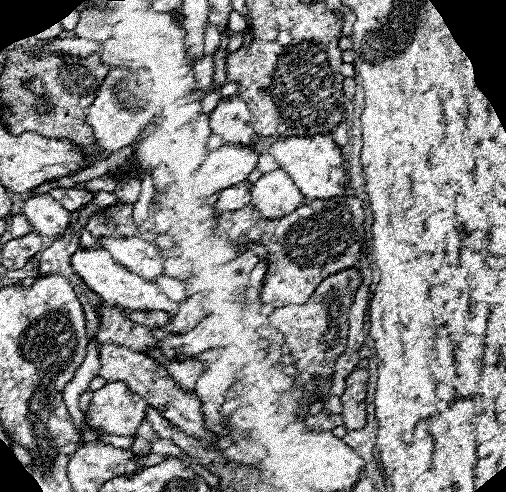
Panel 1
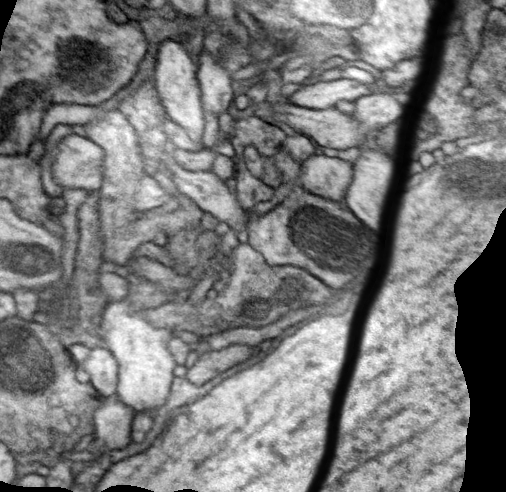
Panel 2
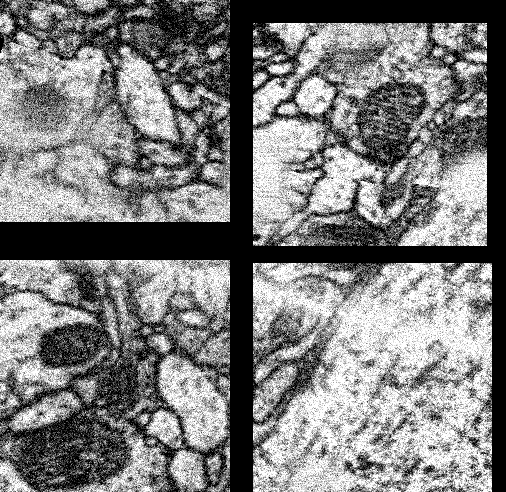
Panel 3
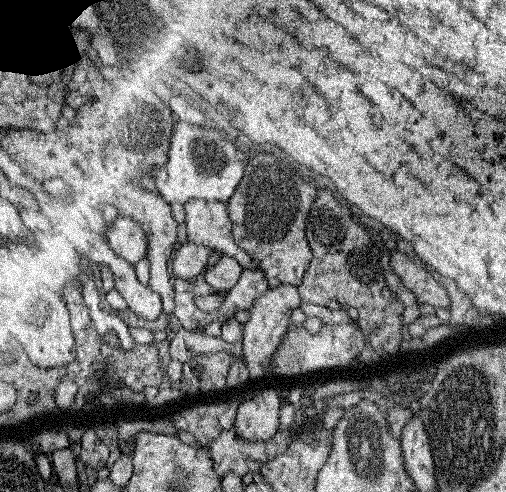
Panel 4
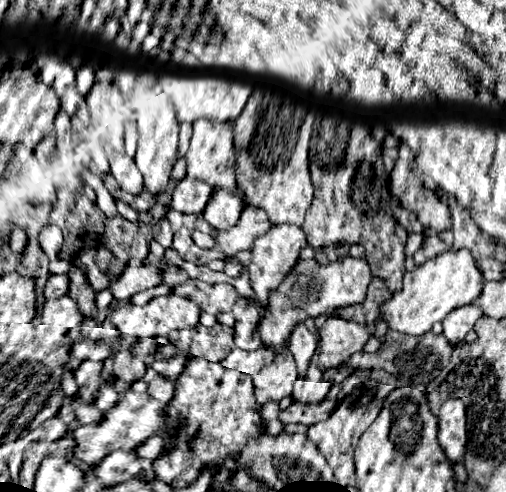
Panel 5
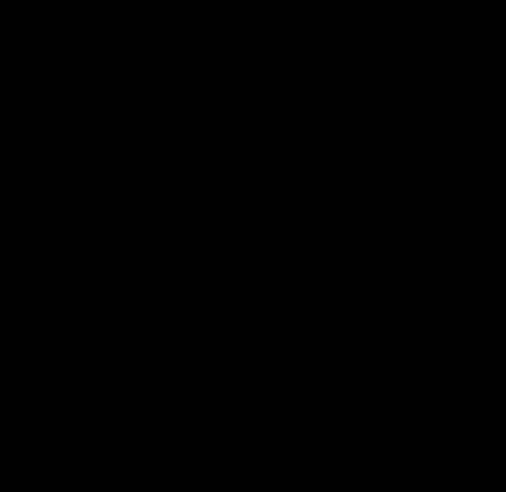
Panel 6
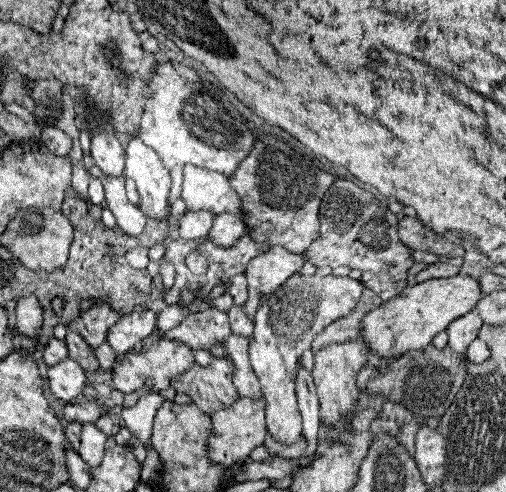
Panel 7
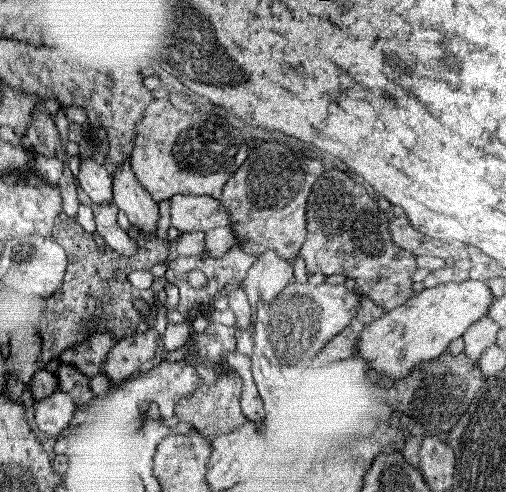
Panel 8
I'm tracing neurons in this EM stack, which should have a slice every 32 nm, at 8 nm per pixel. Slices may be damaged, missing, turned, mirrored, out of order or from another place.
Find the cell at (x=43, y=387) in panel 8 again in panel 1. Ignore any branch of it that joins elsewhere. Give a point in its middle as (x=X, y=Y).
(x=71, y=199)

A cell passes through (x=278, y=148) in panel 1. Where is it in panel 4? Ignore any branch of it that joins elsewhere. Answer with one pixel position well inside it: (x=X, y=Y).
(x=202, y=166)

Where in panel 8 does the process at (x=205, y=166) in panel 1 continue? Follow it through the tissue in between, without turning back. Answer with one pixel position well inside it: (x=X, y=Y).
(x=129, y=195)

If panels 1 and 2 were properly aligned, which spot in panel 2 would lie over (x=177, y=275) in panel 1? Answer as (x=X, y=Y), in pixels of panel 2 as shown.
(x=221, y=130)

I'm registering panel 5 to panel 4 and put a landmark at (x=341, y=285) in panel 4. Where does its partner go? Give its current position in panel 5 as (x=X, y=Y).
(x=346, y=218)

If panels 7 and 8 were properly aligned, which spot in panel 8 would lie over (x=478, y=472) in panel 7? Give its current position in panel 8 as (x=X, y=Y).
(x=489, y=484)

